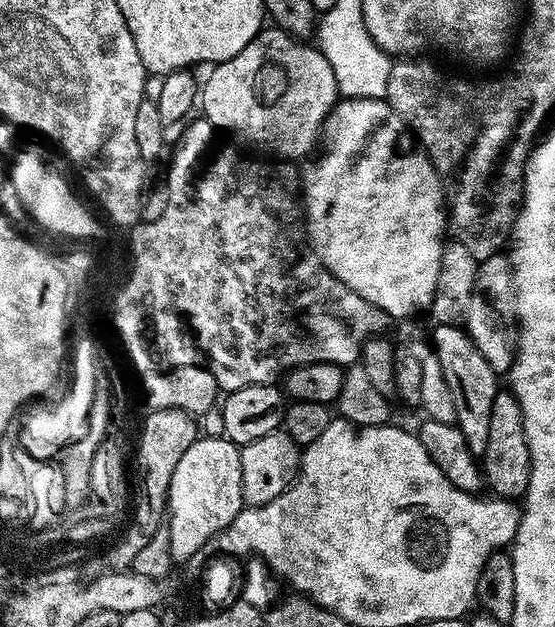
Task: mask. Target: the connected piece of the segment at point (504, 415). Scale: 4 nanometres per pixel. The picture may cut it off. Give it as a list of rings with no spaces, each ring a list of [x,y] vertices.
[[[505,388],[498,389],[495,400],[491,404],[491,428],[487,431],[487,448],[479,456],[479,465],[483,475],[483,482],[486,487],[490,486],[492,493],[498,498],[510,500],[524,499],[527,492],[527,484],[531,476],[531,460],[527,440],[523,432],[523,416],[515,396]]]

